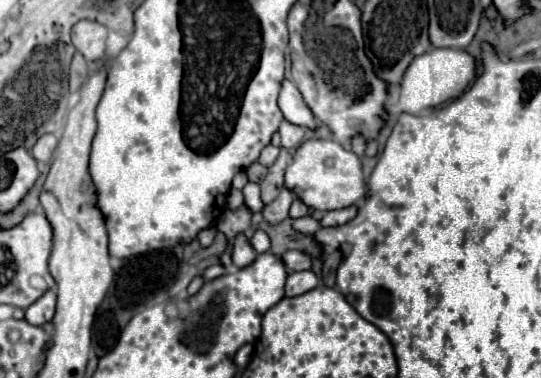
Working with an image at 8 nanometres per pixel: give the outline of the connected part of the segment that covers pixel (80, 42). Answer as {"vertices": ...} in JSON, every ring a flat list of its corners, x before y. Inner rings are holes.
{"vertices":[[80,20,72,28,72,44,86,60,102,60,104,48,106,48,106,26,92,22,92,20]]}

